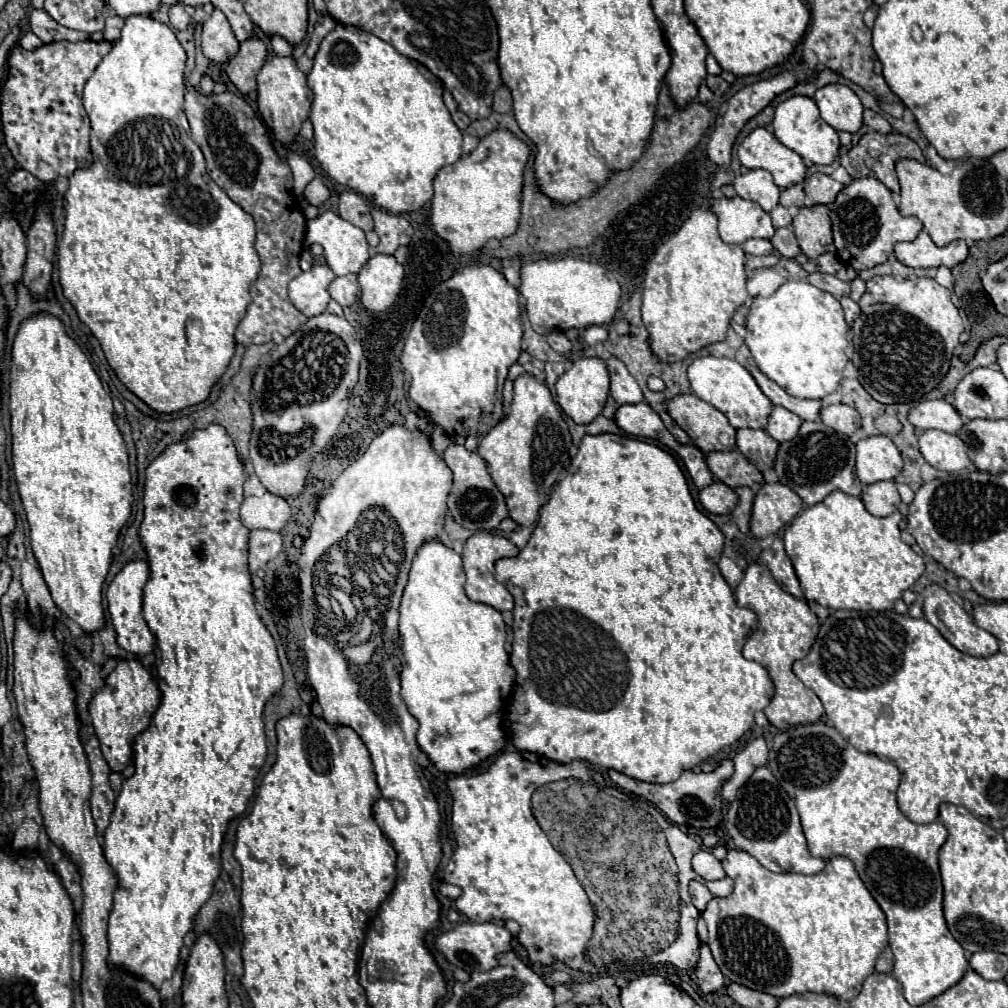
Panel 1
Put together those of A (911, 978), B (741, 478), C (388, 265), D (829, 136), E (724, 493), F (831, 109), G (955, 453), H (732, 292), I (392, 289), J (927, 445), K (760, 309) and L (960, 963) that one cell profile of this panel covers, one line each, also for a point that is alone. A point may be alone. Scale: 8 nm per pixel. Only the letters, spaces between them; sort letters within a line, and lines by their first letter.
A L
B
C I
D
E
F
G J
H
K

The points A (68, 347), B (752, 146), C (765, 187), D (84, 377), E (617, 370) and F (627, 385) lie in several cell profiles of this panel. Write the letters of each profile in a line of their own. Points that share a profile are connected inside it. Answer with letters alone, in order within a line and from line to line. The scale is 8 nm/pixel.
A D
B
C
E F

